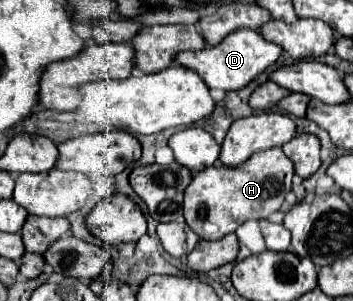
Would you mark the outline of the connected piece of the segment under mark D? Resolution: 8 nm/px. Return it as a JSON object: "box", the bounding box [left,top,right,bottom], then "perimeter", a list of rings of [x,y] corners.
{"box":[173,29,281,91],"perimeter":[[[239,29],[235,33],[229,33],[219,45],[205,47],[201,51],[183,51],[175,55],[173,63],[187,67],[205,81],[209,89],[221,89],[221,91],[237,91],[245,87],[251,79],[255,79],[261,71],[265,71],[269,65],[273,65],[281,55],[281,47],[275,43],[265,41],[257,31],[253,29]]]}

